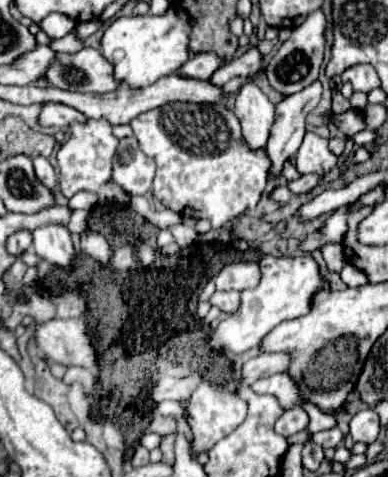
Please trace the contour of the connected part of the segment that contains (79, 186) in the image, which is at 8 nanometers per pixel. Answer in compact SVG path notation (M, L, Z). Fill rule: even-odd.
M88 119L84 123L72 123L68 127L70 137L58 151L58 181L64 197L72 197L78 191L90 191L98 195L98 205L124 203L128 193L112 181L112 157L118 147L118 139L112 135L112 125L106 119Z

